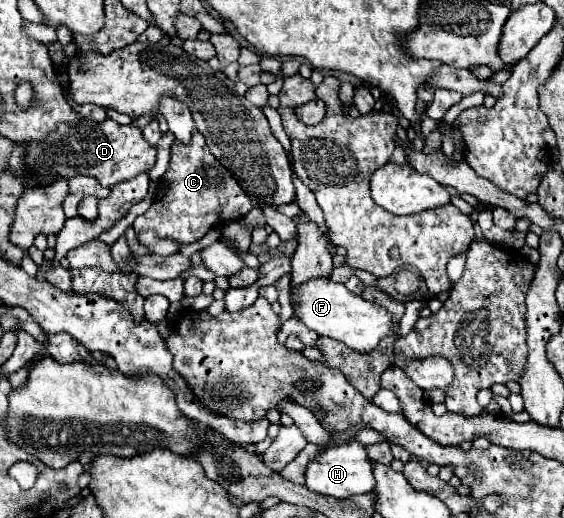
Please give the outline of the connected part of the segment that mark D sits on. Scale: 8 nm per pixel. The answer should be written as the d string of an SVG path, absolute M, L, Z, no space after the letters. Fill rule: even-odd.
M110 118L104 122L82 120L76 126L58 126L56 134L52 134L48 142L30 142L26 146L30 154L28 162L32 162L32 166L36 166L36 174L40 174L38 180L26 182L26 186L38 186L38 182L50 180L54 174L68 174L70 178L86 174L94 176L102 186L114 186L120 180L148 172L154 166L158 154L158 148L144 140L140 128L122 126Z

